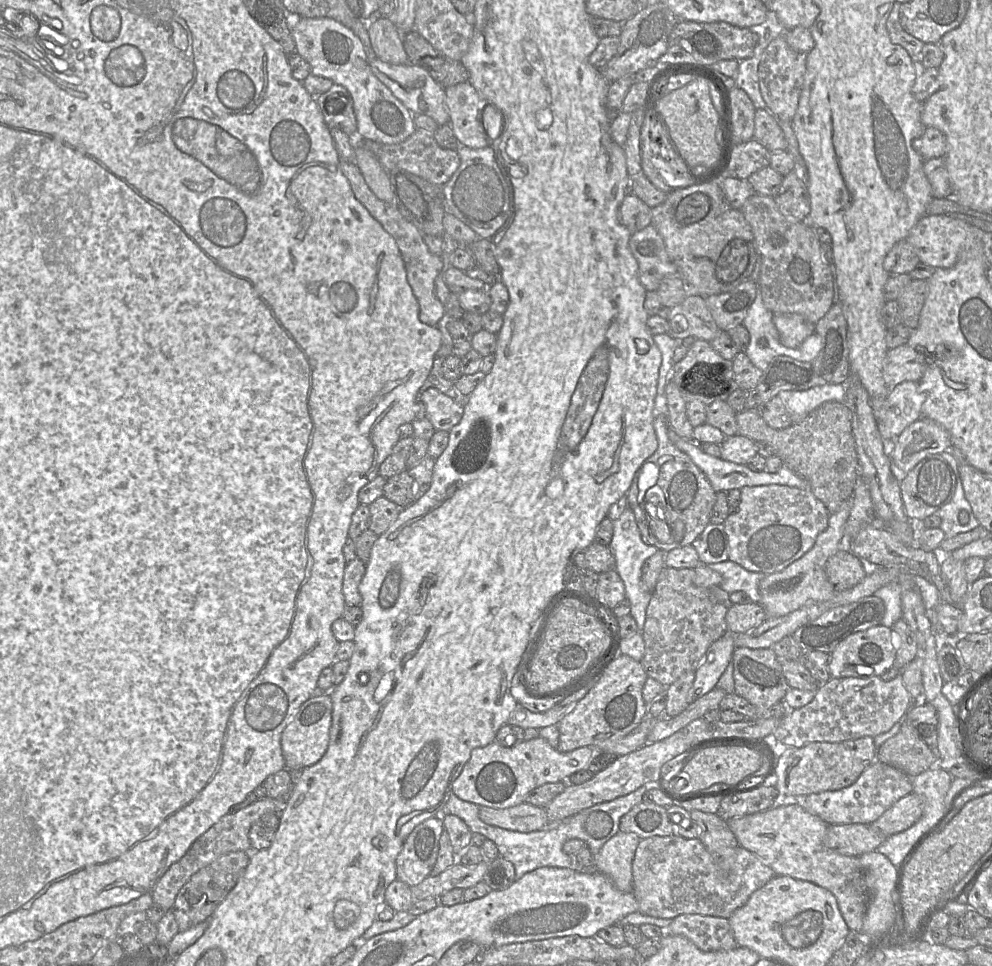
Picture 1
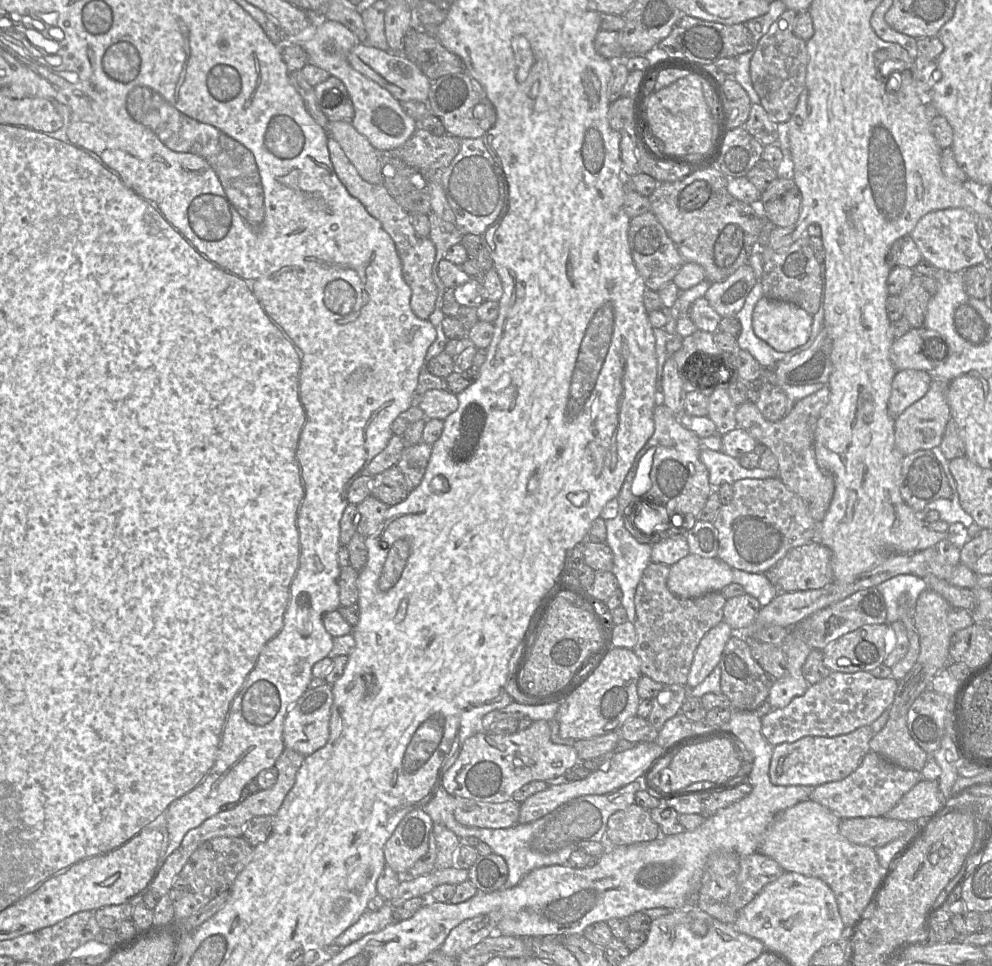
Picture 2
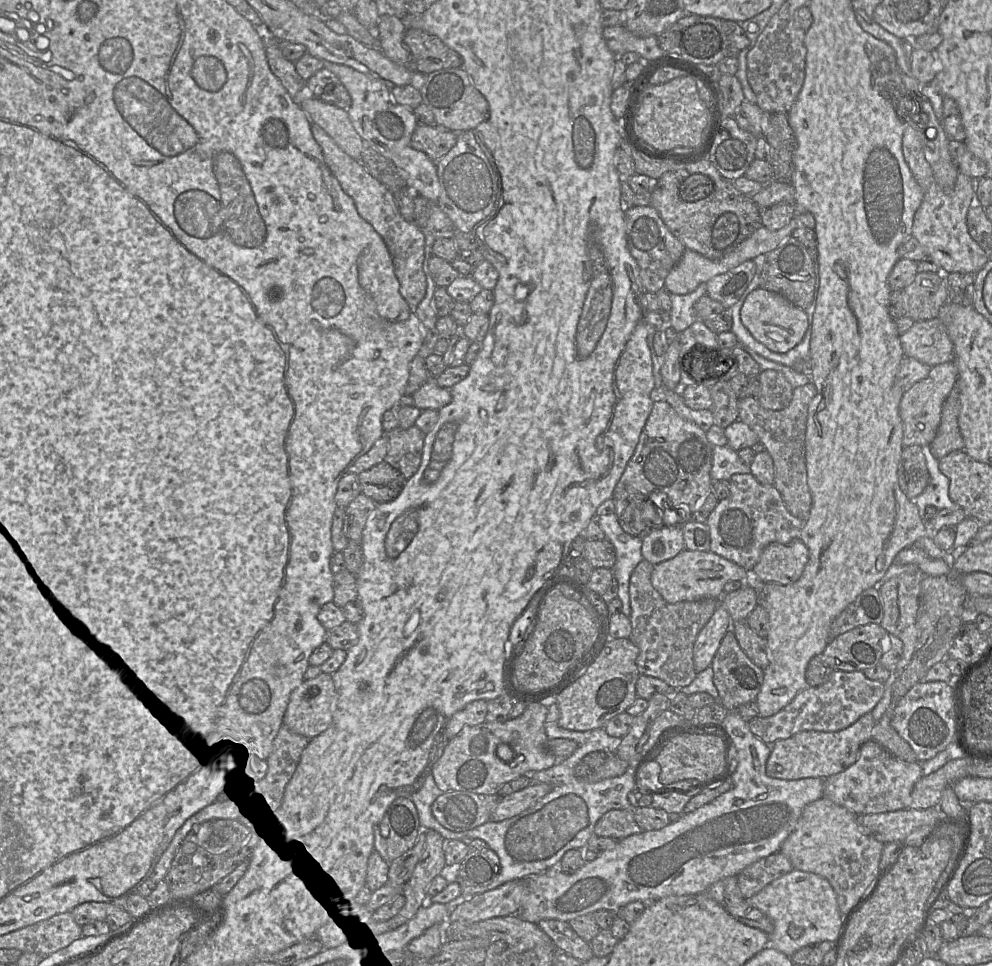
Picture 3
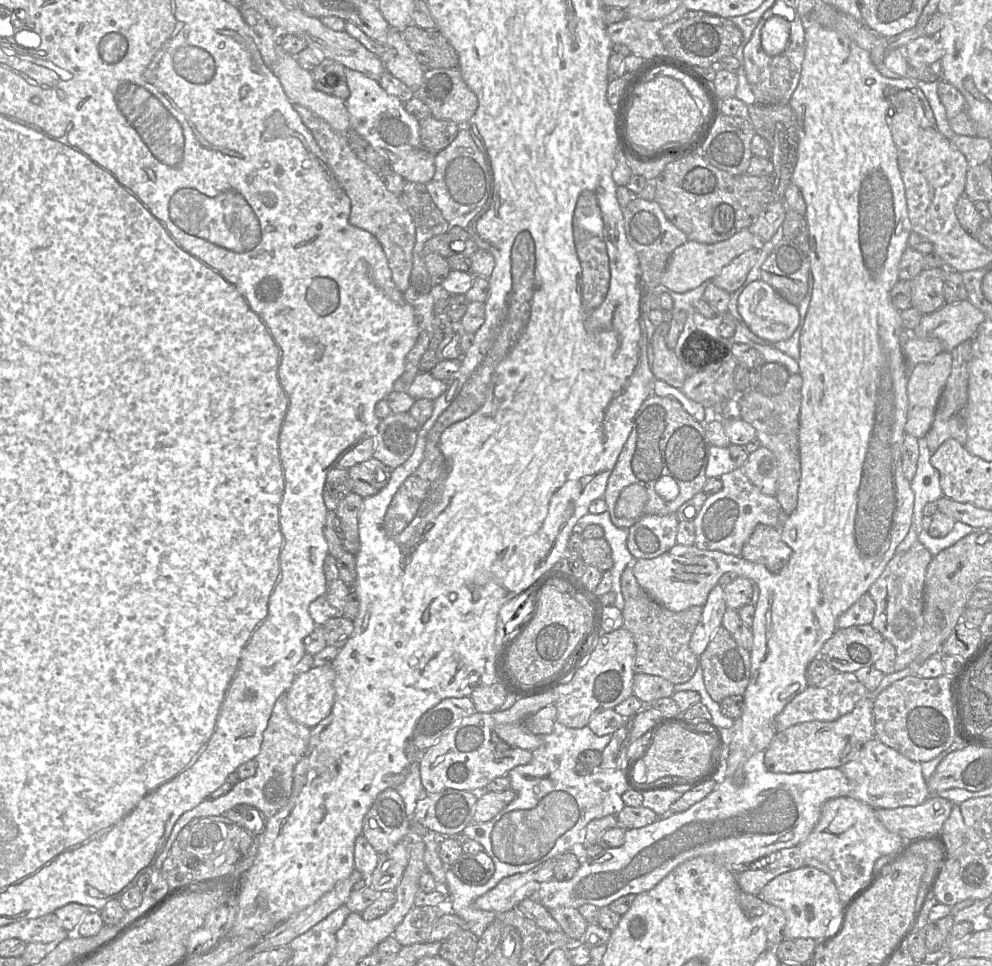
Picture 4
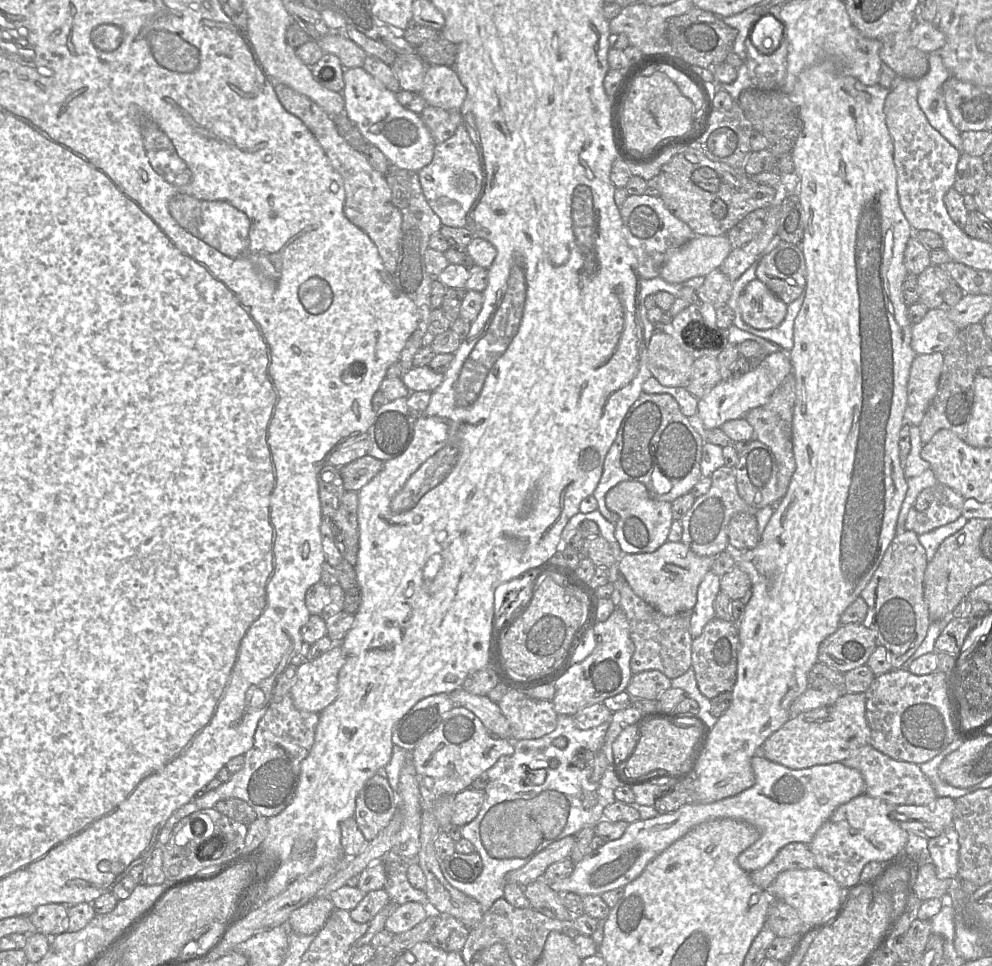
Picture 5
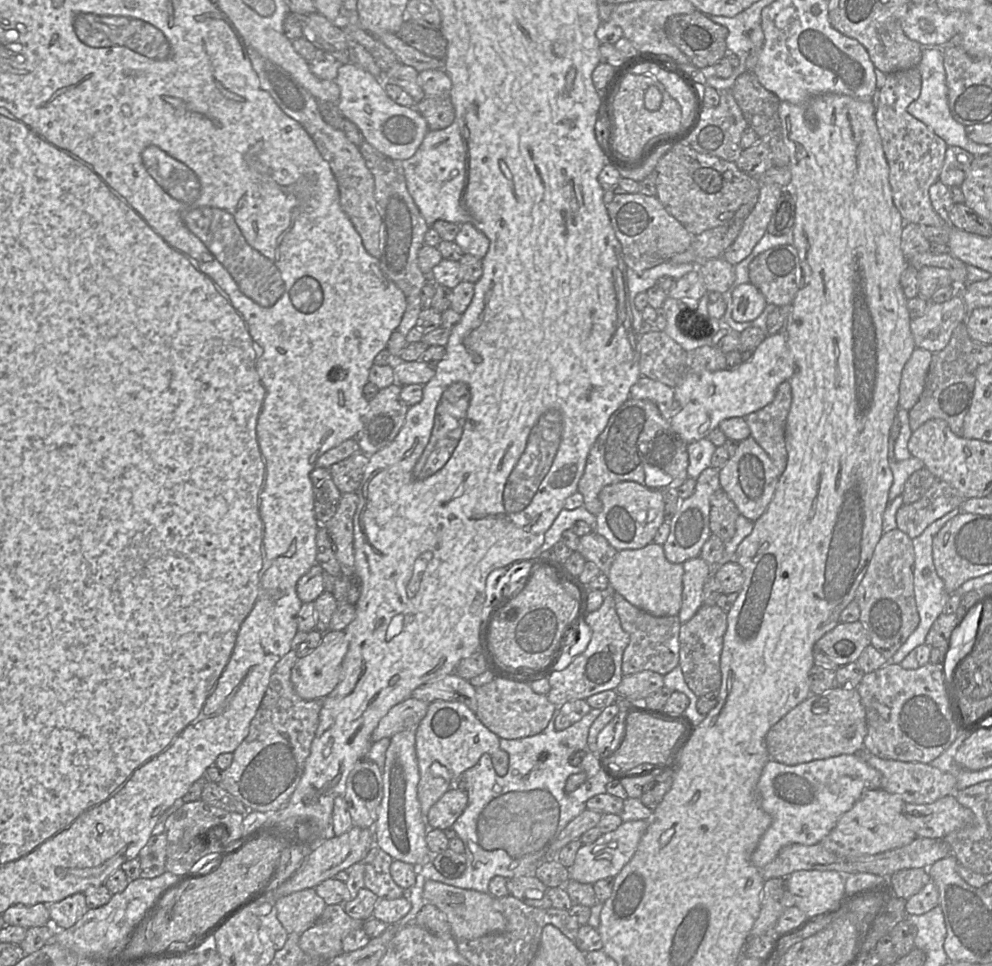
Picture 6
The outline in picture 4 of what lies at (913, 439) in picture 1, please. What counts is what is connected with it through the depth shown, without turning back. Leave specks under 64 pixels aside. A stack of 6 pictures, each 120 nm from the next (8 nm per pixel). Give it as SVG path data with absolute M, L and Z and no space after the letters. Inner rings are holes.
M943 351L930 362L917 364L911 369L907 385L909 402L906 434L916 438L926 436L951 368L951 352Z

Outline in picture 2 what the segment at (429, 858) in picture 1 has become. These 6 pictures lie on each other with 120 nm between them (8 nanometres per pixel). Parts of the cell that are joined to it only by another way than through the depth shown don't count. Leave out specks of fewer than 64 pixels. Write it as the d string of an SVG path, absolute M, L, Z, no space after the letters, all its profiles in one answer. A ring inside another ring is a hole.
M421 809L407 813L384 845L386 865L397 874L406 874L427 853L433 825Z

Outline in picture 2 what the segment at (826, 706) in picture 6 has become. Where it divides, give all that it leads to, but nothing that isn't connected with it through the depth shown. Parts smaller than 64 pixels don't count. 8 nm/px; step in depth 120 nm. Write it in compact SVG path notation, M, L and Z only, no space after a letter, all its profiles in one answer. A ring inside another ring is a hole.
M871 725L834 737L806 736L792 743L774 746L770 762L769 777L774 785L805 785L816 787L847 777L861 764L870 751L870 740L874 733Z

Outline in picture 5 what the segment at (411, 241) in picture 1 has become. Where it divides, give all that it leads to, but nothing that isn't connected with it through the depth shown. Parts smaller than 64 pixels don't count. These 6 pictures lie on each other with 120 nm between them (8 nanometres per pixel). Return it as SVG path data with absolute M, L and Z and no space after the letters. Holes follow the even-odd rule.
M272 82L272 85L285 110L304 123L342 178L345 190L345 217L371 239L385 269L391 275L396 268L402 216L391 202L391 190L384 175L372 167L363 153L357 152L339 135L331 117L317 104L280 82Z

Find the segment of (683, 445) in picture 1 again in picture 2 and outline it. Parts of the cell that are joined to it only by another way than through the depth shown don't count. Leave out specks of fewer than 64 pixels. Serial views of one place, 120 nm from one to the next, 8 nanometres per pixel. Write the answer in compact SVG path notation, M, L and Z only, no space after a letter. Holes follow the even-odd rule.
M701 446L699 457L708 470L712 491L719 488L722 484L733 485L734 482L745 478L778 478L778 471L769 472L760 467L746 469L740 465L738 459L722 451L714 451Z

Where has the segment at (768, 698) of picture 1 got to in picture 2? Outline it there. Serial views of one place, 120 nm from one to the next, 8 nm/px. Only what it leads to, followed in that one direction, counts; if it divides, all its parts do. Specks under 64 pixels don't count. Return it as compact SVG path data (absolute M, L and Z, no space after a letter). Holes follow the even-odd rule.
M738 633L728 640L718 666L722 693L729 698L735 711L754 711L766 702L775 680L753 658L749 645L738 637Z

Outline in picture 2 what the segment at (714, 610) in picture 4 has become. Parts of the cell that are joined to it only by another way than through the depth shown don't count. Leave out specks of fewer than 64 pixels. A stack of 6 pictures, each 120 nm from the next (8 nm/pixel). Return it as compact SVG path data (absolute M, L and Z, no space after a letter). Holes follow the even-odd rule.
M722 621L705 634L694 654L687 679L688 689L703 682L718 665L723 650L734 633L736 632L726 622Z

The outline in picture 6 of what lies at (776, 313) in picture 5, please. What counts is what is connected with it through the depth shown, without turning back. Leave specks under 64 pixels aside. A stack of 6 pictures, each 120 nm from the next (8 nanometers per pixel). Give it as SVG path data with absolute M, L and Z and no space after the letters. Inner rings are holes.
M750 282L739 285L734 290L732 298L732 318L736 322L753 321L767 307L763 294Z

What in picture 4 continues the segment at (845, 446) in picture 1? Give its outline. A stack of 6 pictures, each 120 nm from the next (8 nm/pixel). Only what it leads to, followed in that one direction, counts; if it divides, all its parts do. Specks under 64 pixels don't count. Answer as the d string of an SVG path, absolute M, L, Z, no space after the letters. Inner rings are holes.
M792 374L781 393L777 395L766 396L759 390L740 392L739 417L755 428L756 438L761 445L768 448L777 458L778 480L776 498L786 516L793 513L797 507L798 489L801 479L798 434L802 382L800 374Z

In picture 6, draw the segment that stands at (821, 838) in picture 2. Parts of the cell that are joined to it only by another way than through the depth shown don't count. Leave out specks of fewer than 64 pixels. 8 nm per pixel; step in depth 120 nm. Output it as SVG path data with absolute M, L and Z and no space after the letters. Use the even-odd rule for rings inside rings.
M885 790L867 791L819 843L840 857L878 854L908 845L917 835L903 813L905 804L899 795Z

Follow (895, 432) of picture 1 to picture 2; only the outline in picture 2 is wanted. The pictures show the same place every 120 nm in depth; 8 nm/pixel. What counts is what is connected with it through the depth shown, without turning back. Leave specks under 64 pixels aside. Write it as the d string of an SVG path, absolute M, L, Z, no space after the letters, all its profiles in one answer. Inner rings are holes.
M897 371L888 402L888 411L892 418L896 420L909 406L920 400L929 390L931 382L931 374L926 371Z

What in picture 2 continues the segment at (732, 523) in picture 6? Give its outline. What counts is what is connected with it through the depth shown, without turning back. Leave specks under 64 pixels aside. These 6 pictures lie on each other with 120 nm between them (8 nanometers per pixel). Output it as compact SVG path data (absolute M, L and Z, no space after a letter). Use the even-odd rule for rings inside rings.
M811 542L789 550L763 574L779 592L820 589L833 583L832 553L820 542Z

